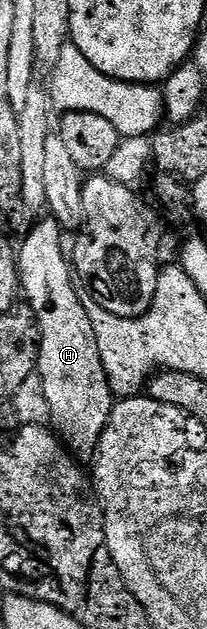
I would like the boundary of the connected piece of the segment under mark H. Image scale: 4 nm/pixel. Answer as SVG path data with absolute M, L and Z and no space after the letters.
M46 217L25 237L24 244L19 244L20 289L40 326L38 373L50 405L51 426L73 456L91 456L108 424L114 396L102 369L98 341L94 341L94 325L90 325L90 317L86 317L60 235L60 224Z

